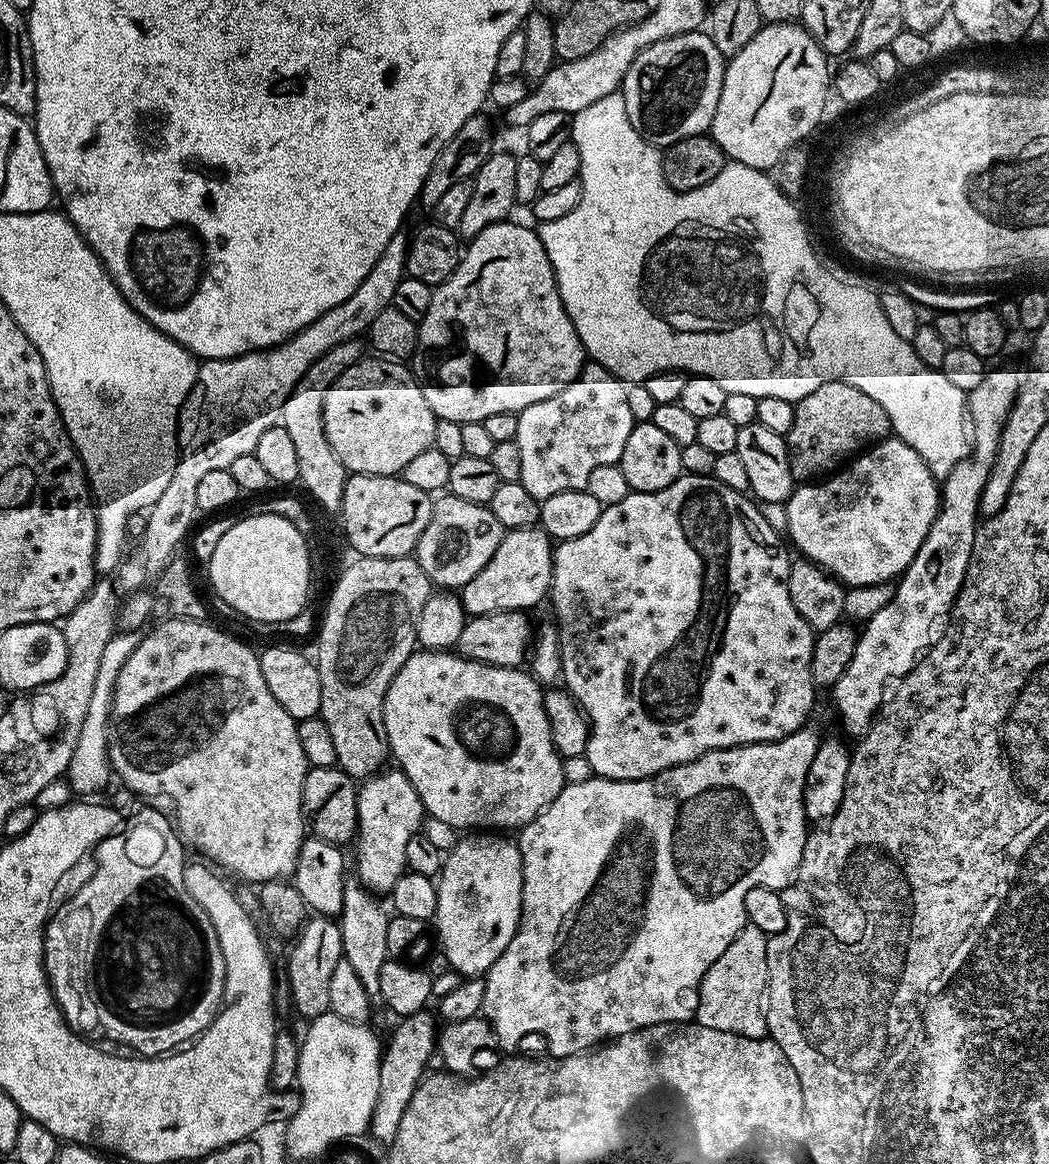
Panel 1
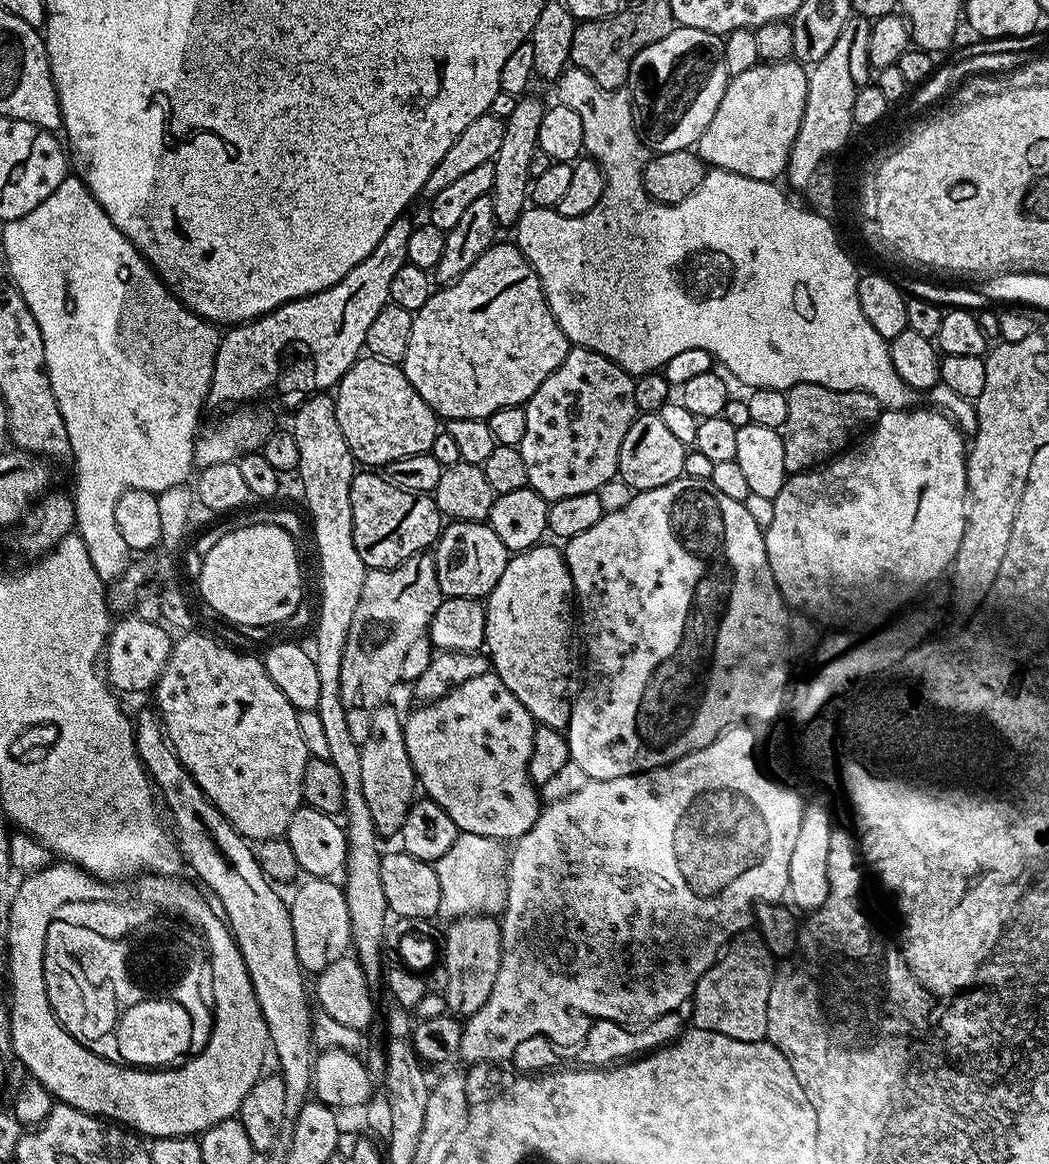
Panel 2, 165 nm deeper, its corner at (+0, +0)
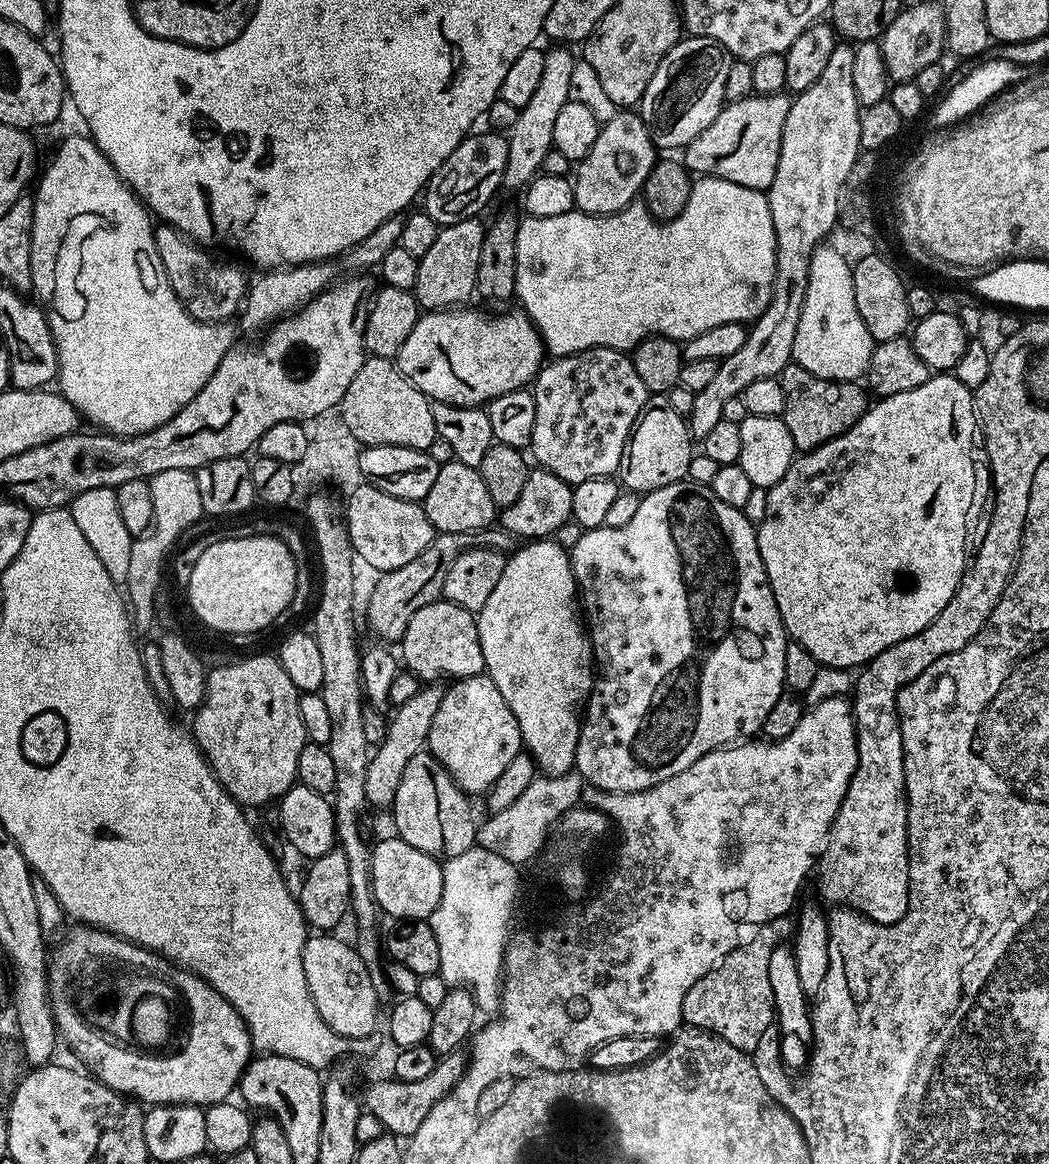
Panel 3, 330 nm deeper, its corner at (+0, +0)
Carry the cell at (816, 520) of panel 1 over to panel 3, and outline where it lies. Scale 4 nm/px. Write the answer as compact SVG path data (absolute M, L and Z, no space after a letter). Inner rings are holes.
M932 374L929 375L926 382L922 382L922 386L918 386L914 390L906 390L902 394L877 399L868 411L862 414L862 418L858 418L858 422L854 422L854 426L850 426L850 430L846 430L838 438L834 438L822 446L812 448L809 452L800 452L797 455L790 466L790 470L786 470L786 474L773 488L767 489L765 496L768 497L764 500L764 517L761 518L760 524L758 520L758 527L756 528L756 541L758 542L758 550L762 554L762 562L766 566L766 578L770 582L770 590L774 590L774 602L778 606L778 614L782 618L784 631L788 633L791 643L802 646L802 650L809 652L816 659L816 663L823 667L856 670L868 664L878 654L882 654L882 650L886 650L890 646L926 630L926 626L930 626L930 622L934 622L934 618L938 618L938 614L942 614L942 610L946 610L946 602L950 602L950 598L954 598L954 594L960 585L960 579L964 577L966 567L964 551L968 548L968 515L971 514L972 503L976 500L976 460L972 457L972 451L975 448L978 448L978 421L973 389L963 385L956 375Z

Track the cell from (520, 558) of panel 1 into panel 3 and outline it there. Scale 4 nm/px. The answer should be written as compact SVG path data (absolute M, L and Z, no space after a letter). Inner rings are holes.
M443 598L434 604L422 606L422 610L418 610L414 618L410 618L410 626L406 626L404 639L399 641L398 652L402 657L403 667L412 672L421 682L440 682L443 681L443 676L452 676L448 678L479 676L485 671L482 646L476 629L476 616L462 606L451 604Z

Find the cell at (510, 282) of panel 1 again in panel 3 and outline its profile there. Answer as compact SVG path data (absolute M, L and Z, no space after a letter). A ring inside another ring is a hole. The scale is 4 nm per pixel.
M453 306L447 310L428 310L421 315L420 320L414 326L414 330L410 330L410 338L406 338L406 342L402 342L402 350L398 353L396 357L394 357L394 363L397 368L399 368L400 373L403 374L407 378L413 386L416 387L417 390L420 391L421 394L428 397L429 401L435 402L437 404L453 404L454 406L466 406L467 408L478 408L484 405L487 405L489 400L493 400L494 398L498 398L502 394L506 394L507 392L513 392L514 390L518 390L519 388L524 388L525 386L531 385L533 381L535 381L536 373L540 371L542 365L546 360L546 349L544 346L544 341L540 339L540 331L537 330L536 327L532 324L532 320L527 314L525 314L522 310L515 310L516 312L502 312L506 310L500 310L497 316L487 316L484 312L475 312L474 309L468 308L469 306Z

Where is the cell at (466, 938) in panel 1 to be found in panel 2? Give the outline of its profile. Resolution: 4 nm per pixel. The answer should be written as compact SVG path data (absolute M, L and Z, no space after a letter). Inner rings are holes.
M481 914L453 919L447 926L448 933L445 931L442 936L442 963L448 972L444 997L451 1015L467 1018L482 1010L482 1002L494 990L494 978L498 978L498 966L502 962L500 922L491 915Z

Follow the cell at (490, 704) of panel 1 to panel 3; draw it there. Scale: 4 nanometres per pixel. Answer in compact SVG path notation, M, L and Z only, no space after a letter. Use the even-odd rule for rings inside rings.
M465 676L447 685L442 706L438 706L438 714L434 714L434 722L430 726L428 735L427 751L432 753L432 757L445 768L454 778L454 782L469 797L487 793L494 782L498 782L502 770L506 770L506 765L512 761L514 754L522 750L524 739L518 730L518 718L506 706L506 698L502 698L502 690L494 686L494 682L487 676Z

